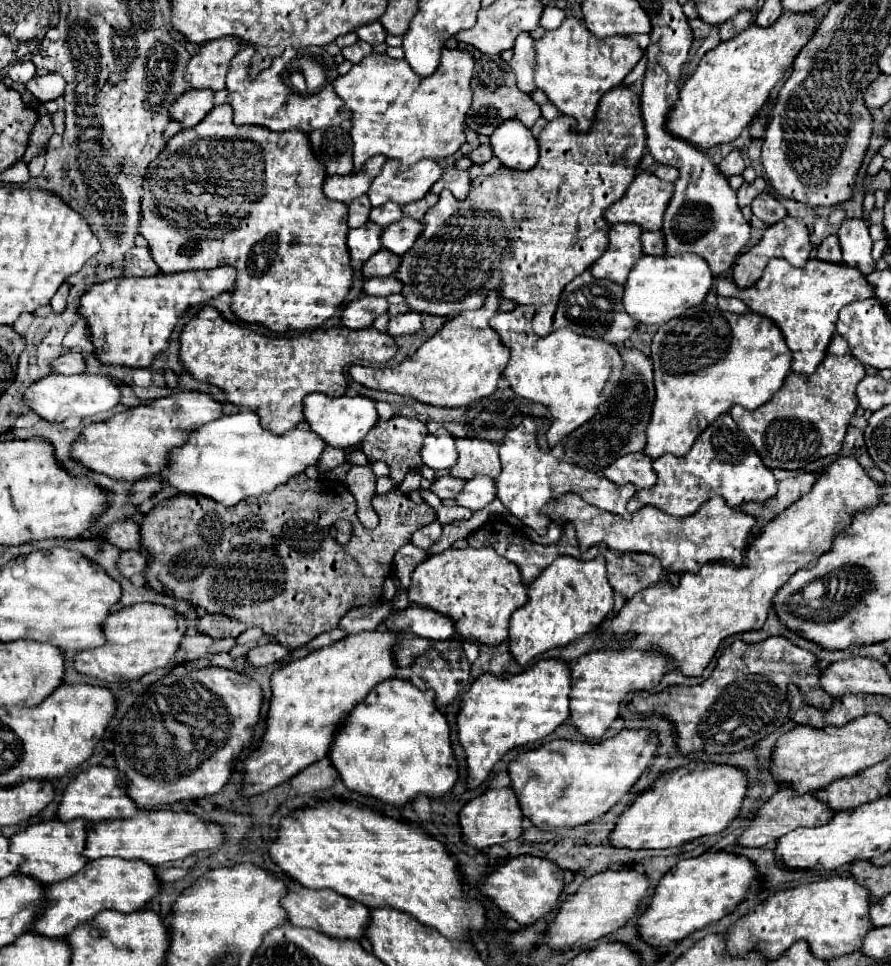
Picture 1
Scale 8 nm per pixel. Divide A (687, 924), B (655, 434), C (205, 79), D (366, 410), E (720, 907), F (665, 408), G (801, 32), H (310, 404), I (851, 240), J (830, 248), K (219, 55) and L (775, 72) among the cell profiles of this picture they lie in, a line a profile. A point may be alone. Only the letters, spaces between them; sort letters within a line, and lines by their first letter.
A E
B F
C K
D H
G L
I
J

